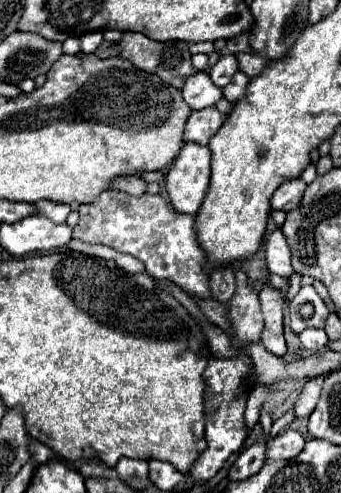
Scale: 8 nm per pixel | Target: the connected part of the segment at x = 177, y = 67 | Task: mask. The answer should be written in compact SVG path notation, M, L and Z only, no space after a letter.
M126 31L124 33L124 39L120 41L120 57L124 59L130 59L138 69L142 71L148 71L148 73L156 73L164 83L176 87L176 89L182 89L182 83L186 77L198 73L198 69L192 67L192 55L188 51L188 43L186 41L152 41L148 39L146 35L142 33L132 33L132 31Z

